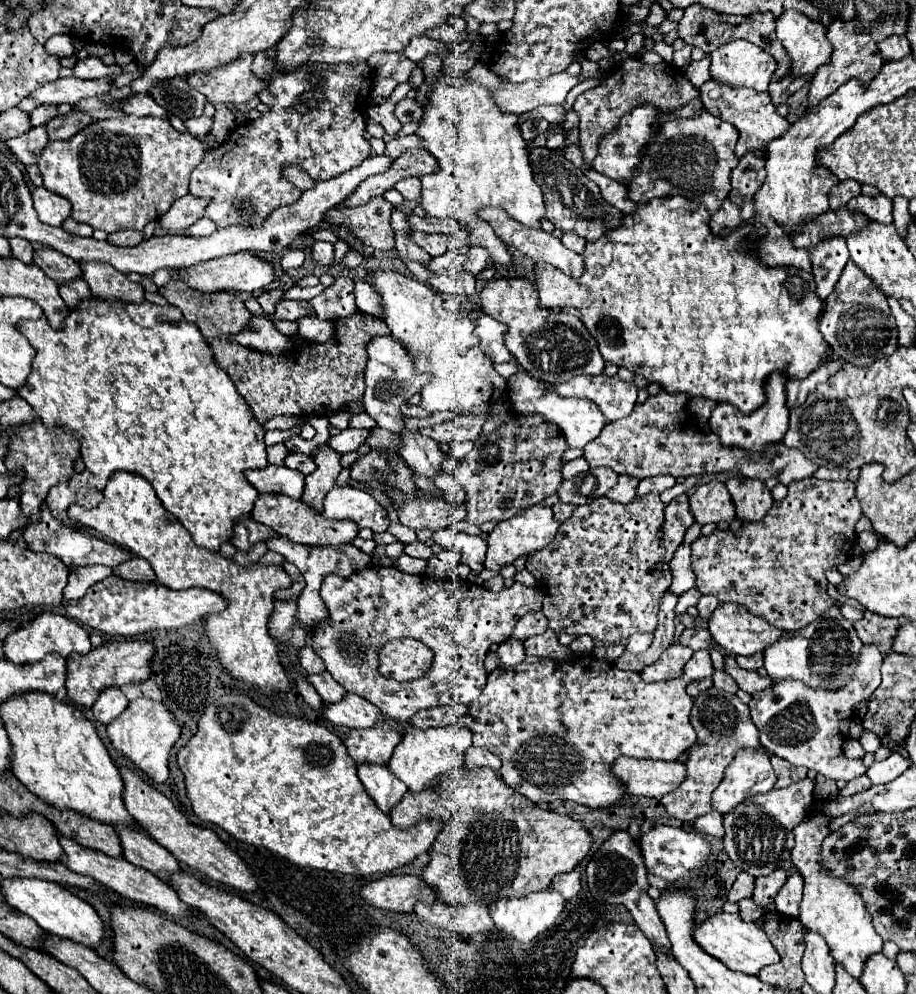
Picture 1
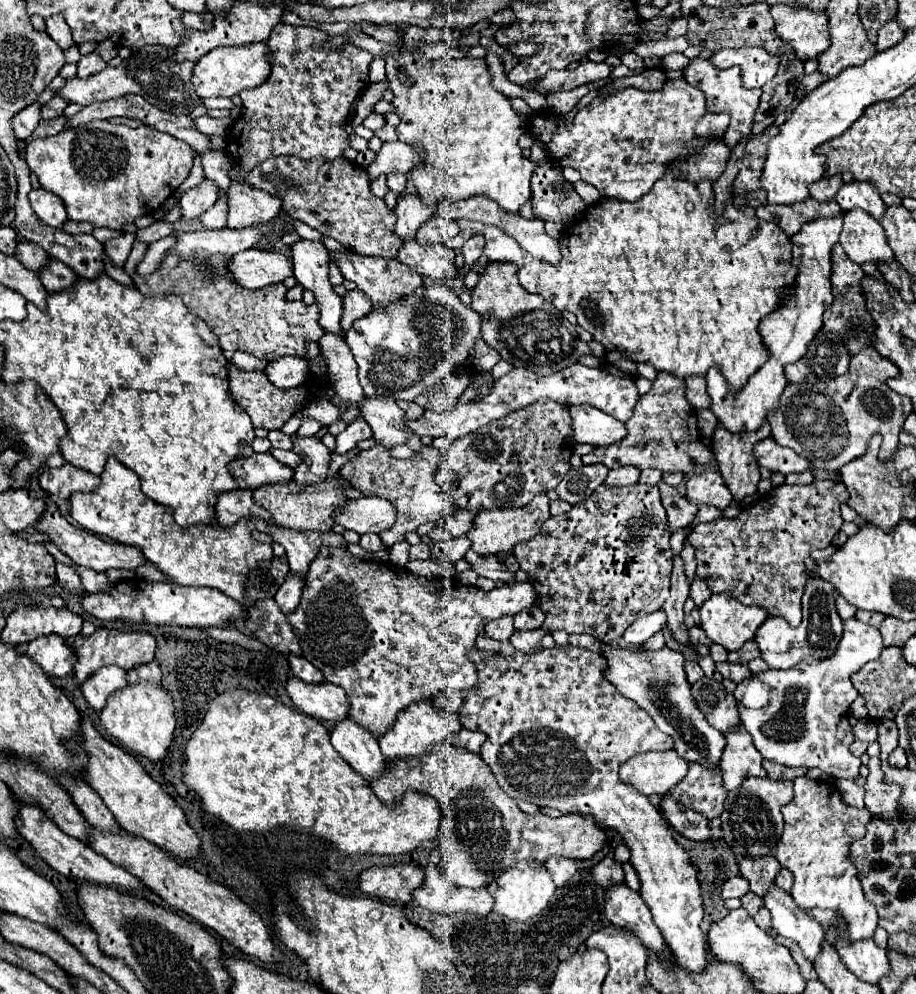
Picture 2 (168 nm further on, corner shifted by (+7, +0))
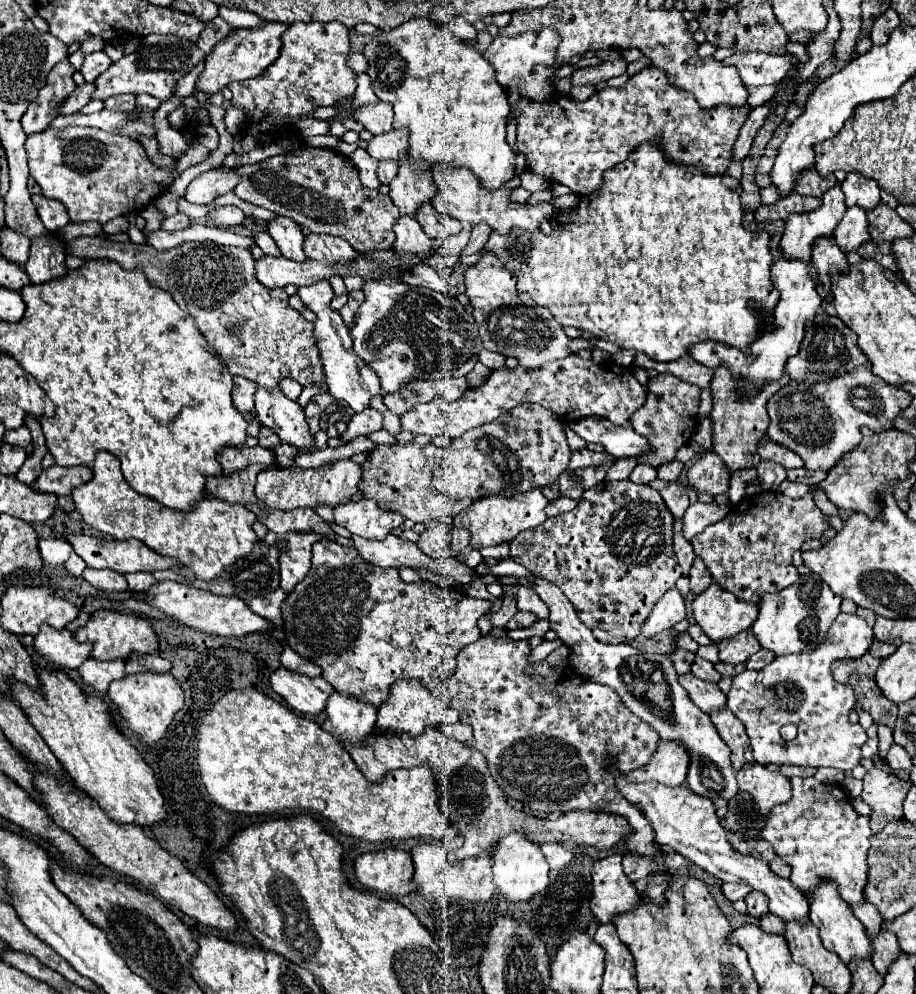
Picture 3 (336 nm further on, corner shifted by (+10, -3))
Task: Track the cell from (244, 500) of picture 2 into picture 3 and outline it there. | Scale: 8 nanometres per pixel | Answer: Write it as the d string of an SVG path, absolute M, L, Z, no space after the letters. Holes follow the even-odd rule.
M252 465L244 469L244 473L234 473L232 477L222 475L222 477L208 477L206 481L206 493L212 497L218 497L230 505L248 505L248 503L258 503L254 495L254 485L256 485L256 475L262 469L258 465Z

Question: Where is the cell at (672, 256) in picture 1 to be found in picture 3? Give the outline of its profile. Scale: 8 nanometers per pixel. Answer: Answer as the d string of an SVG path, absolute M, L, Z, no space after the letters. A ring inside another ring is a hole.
M650 141L650 143L640 145L636 151L632 151L628 161L612 167L604 175L602 189L588 197L582 197L580 205L572 213L556 213L550 219L552 221L550 237L546 237L546 235L528 237L528 233L524 237L524 231L520 231L522 239L512 237L512 241L510 241L508 237L502 237L500 233L496 233L496 257L502 259L504 267L516 275L518 291L528 293L538 305L544 305L558 323L572 325L584 333L594 335L596 339L604 339L604 341L620 345L620 363L618 365L630 365L638 353L646 353L654 361L680 359L690 351L692 345L696 345L700 341L716 341L716 343L724 343L728 347L736 347L736 349L748 353L750 345L756 341L756 335L760 337L760 333L762 333L758 329L760 313L764 313L764 311L772 313L772 309L776 307L778 295L776 295L776 289L772 289L772 281L770 281L770 263L772 263L770 233L768 231L754 233L754 231L748 231L742 227L744 211L740 207L740 191L742 191L740 183L736 179L732 179L730 175L708 177L708 175L700 173L698 169L670 165L668 159L658 151L658 143Z

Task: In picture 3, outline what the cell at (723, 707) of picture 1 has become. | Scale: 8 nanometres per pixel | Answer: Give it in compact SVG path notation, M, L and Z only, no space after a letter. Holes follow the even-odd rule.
M684 675L684 677L680 677L680 685L684 685L684 689L688 689L688 695L692 697L692 701L708 715L716 709L726 707L726 695L720 691L720 687L716 683L708 683L694 675Z

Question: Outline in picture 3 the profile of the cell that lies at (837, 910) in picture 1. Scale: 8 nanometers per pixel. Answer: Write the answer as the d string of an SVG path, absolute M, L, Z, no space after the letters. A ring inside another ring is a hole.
M792 777L790 783L792 799L772 809L766 827L762 829L762 839L766 839L774 847L776 855L792 867L790 881L806 899L812 899L818 883L834 881L840 897L850 907L866 903L864 885L868 871L866 851L870 849L868 837L872 835L870 819L852 809L850 795L840 785L818 783L814 777Z

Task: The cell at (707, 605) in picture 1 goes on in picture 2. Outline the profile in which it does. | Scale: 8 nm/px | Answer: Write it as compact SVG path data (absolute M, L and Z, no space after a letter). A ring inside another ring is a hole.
M695 574L693 584L691 584L691 598L693 598L695 606L701 606L709 596L711 596L711 590L709 590L707 582L703 582L703 580Z

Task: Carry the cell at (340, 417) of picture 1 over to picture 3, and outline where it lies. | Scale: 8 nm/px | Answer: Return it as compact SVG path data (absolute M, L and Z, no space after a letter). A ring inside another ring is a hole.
M100 235L78 237L68 245L72 255L88 259L110 259L124 269L140 269L148 281L168 291L174 301L196 319L196 327L206 341L226 361L234 375L242 375L258 383L254 395L258 417L264 425L274 425L274 433L282 443L298 451L316 451L314 435L304 421L304 407L298 401L286 399L280 393L278 381L292 377L302 385L324 381L316 341L312 337L312 323L288 305L284 288L266 289L254 277L254 257L242 247L224 247L216 243L184 243L170 251L156 251L150 245L124 247L124 243L106 241Z

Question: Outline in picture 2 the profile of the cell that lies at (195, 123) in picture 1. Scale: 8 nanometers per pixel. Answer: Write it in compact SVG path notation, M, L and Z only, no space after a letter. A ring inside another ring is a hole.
M211 116L195 118L195 126L199 128L199 132L207 136L225 136L231 124L233 124L231 118L211 118Z

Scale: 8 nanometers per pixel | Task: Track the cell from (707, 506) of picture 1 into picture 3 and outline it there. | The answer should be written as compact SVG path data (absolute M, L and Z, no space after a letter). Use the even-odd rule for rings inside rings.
M704 451L702 457L688 469L688 483L696 489L696 493L712 497L724 495L728 493L728 481L730 473L726 465L712 451Z

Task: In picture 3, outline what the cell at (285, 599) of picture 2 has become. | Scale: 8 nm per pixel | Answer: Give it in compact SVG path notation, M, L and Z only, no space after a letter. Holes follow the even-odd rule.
M310 533L310 535L288 535L286 545L288 551L280 555L280 587L286 593L292 593L292 589L306 577L310 571L310 549L322 535Z

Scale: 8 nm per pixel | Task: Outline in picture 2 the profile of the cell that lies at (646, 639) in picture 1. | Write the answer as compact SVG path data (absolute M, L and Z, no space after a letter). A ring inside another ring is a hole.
M657 610L657 612L653 612L653 614L647 614L647 616L643 616L643 618L637 618L637 620L625 630L623 640L625 640L627 644L631 644L631 646L641 646L641 644L645 644L655 632L663 630L665 622L667 622L667 614L665 614L663 610Z

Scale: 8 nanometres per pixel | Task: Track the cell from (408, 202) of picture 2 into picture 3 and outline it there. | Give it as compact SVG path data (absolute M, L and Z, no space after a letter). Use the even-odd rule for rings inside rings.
M406 157L400 163L398 175L390 183L390 199L400 209L400 215L414 217L416 211L422 207L422 203L432 201L436 195L436 185L432 179L432 173L416 173L412 169L412 159Z

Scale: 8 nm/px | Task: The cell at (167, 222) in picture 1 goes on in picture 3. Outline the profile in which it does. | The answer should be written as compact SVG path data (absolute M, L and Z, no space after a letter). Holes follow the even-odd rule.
M212 169L200 173L186 189L186 199L194 205L210 205L220 195L234 189L238 175L234 169Z

